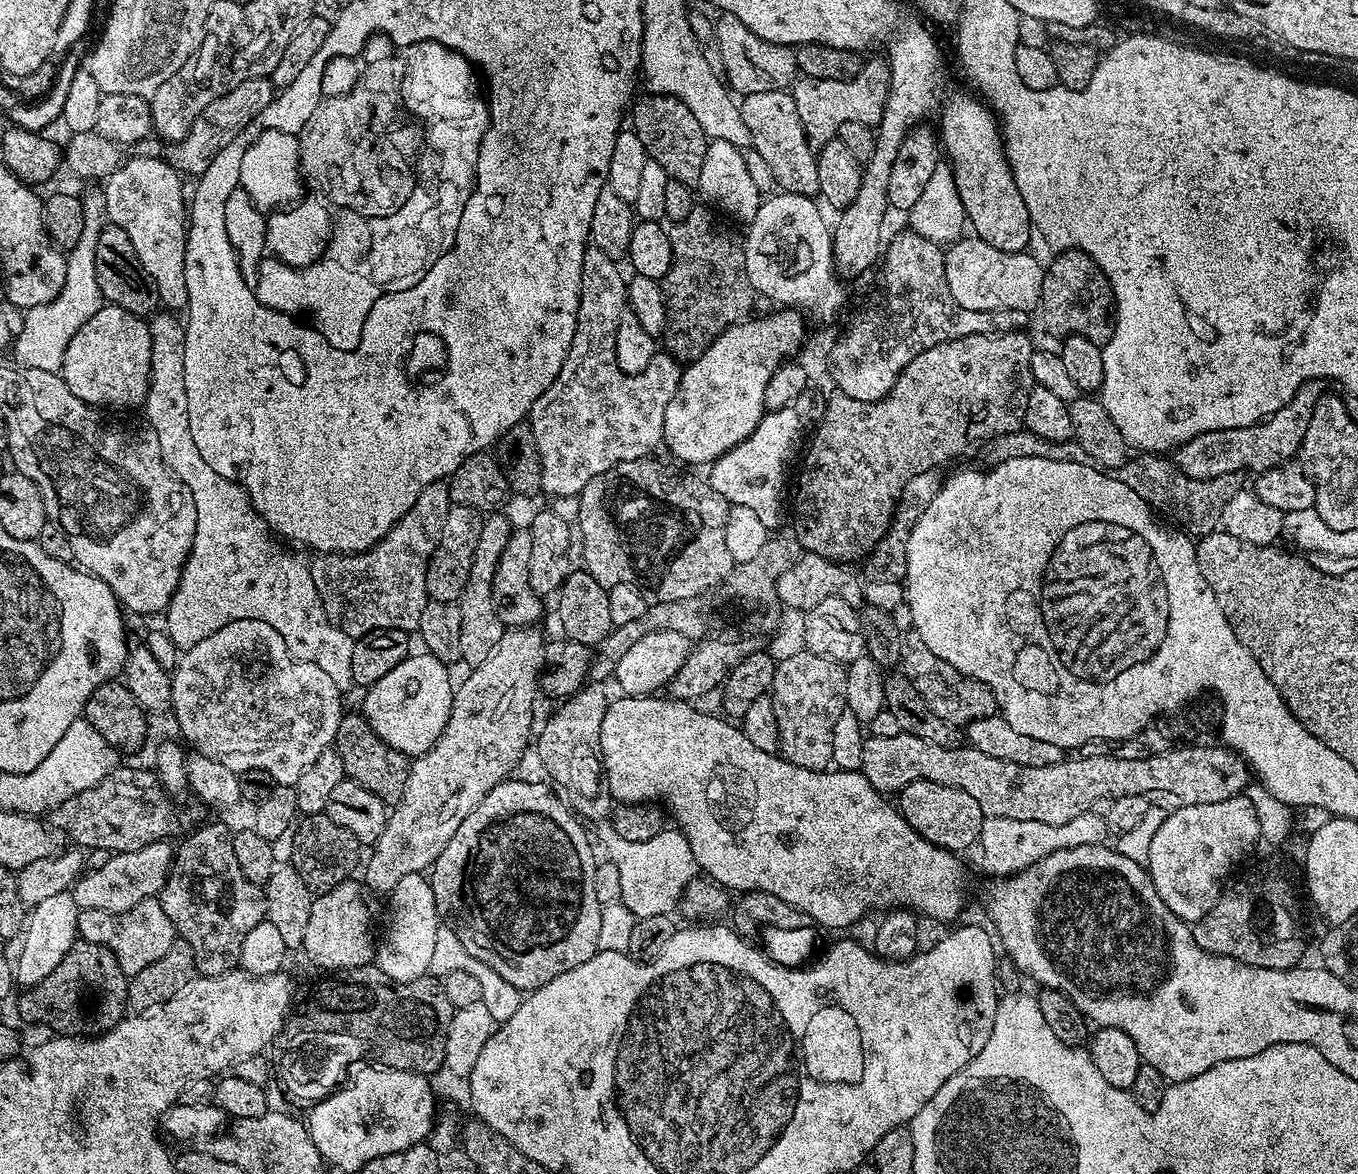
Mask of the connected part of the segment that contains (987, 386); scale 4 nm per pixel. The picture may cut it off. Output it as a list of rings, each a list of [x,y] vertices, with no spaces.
[[[1027,331],[1015,332],[971,332],[968,336],[954,338],[942,342],[938,346],[930,346],[930,350],[922,350],[914,362],[910,362],[898,374],[894,386],[878,402],[858,402],[858,398],[850,398],[837,391],[833,396],[827,397],[824,412],[818,417],[818,423],[811,433],[812,445],[804,456],[804,469],[800,472],[800,481],[796,484],[796,505],[792,508],[792,524],[796,527],[796,540],[804,547],[805,553],[814,556],[824,556],[828,560],[837,562],[852,562],[870,553],[879,540],[885,539],[889,531],[892,517],[896,514],[896,505],[900,503],[905,488],[908,487],[914,474],[922,474],[939,469],[939,464],[955,458],[959,452],[967,450],[971,444],[983,445],[984,441],[995,436],[1005,436],[1011,432],[1018,432],[1024,428],[1024,415],[1026,414],[1026,398],[1034,387],[1030,358],[1034,351],[1032,340],[1027,336]]]

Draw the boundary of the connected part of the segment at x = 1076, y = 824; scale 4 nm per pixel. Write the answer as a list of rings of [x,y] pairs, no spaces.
[[[1084,811],[1062,826],[1050,826],[1049,823],[1023,821],[1016,818],[998,818],[987,816],[982,824],[978,848],[982,850],[982,866],[994,878],[1003,878],[1041,861],[1055,850],[1072,849],[1074,846],[1096,845],[1107,841],[1109,837],[1108,821],[1091,811]]]

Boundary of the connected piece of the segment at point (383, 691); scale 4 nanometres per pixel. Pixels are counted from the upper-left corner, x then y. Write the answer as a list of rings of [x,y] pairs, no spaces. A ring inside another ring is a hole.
[[[410,654],[386,678],[367,685],[362,715],[368,719],[374,734],[403,756],[415,758],[438,742],[452,709],[454,680],[448,677],[449,665],[427,654]]]

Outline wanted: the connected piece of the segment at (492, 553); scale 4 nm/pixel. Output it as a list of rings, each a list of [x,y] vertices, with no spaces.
[[[488,514],[484,516],[482,534],[478,538],[478,546],[474,550],[474,563],[470,565],[470,578],[466,582],[466,590],[462,590],[458,601],[462,610],[462,634],[460,635],[460,660],[475,666],[486,662],[486,654],[498,646],[498,638],[506,631],[504,624],[494,614],[494,570],[498,570],[498,558],[502,558],[502,548],[510,542],[510,534],[514,527],[504,514]]]

